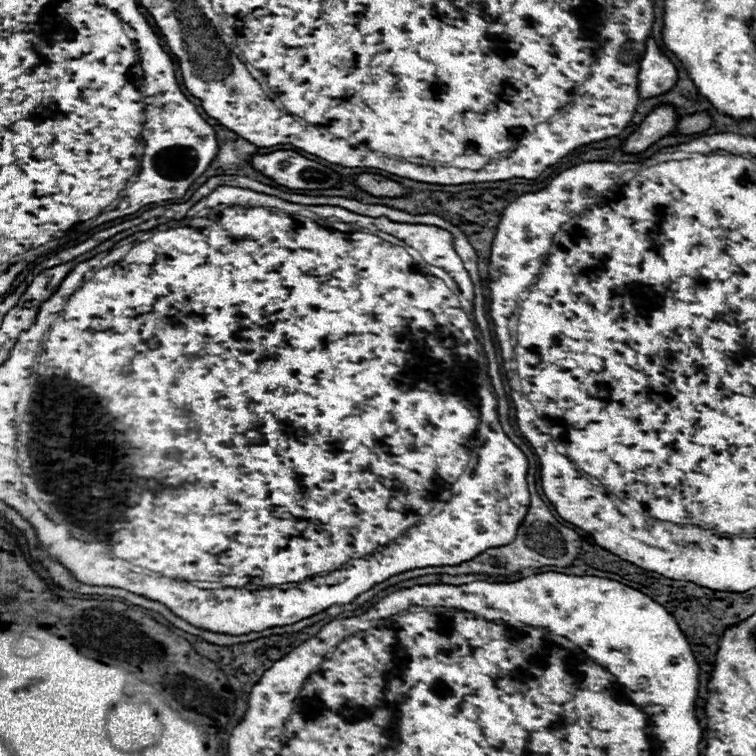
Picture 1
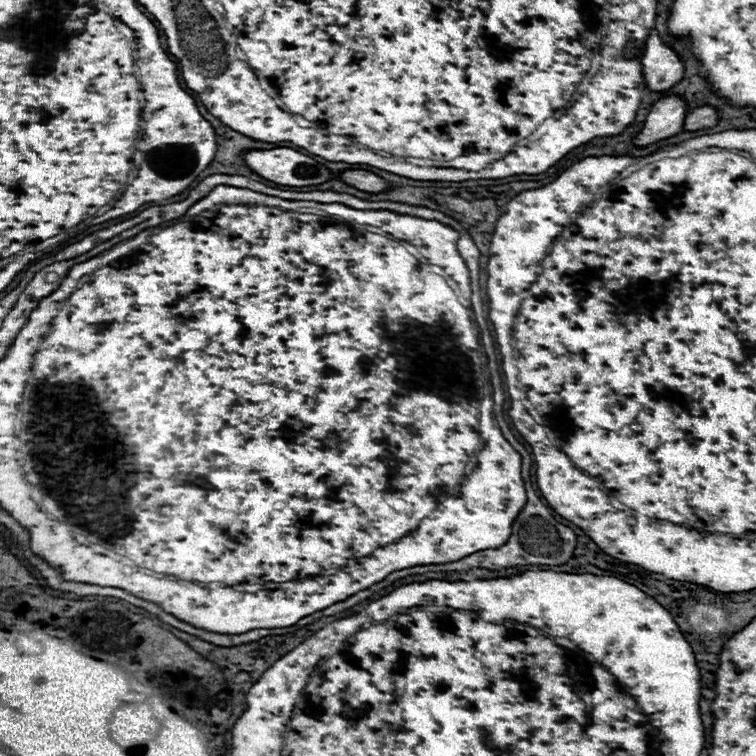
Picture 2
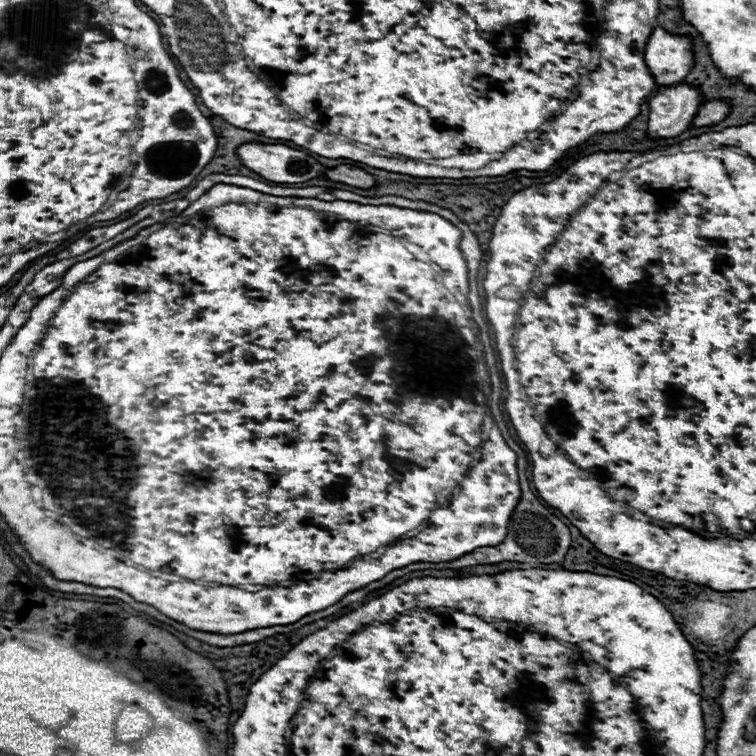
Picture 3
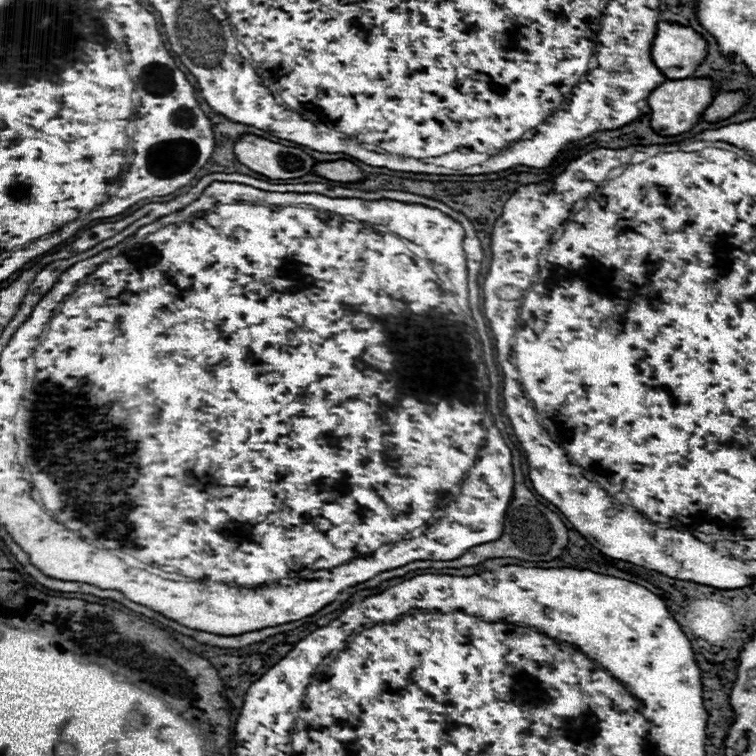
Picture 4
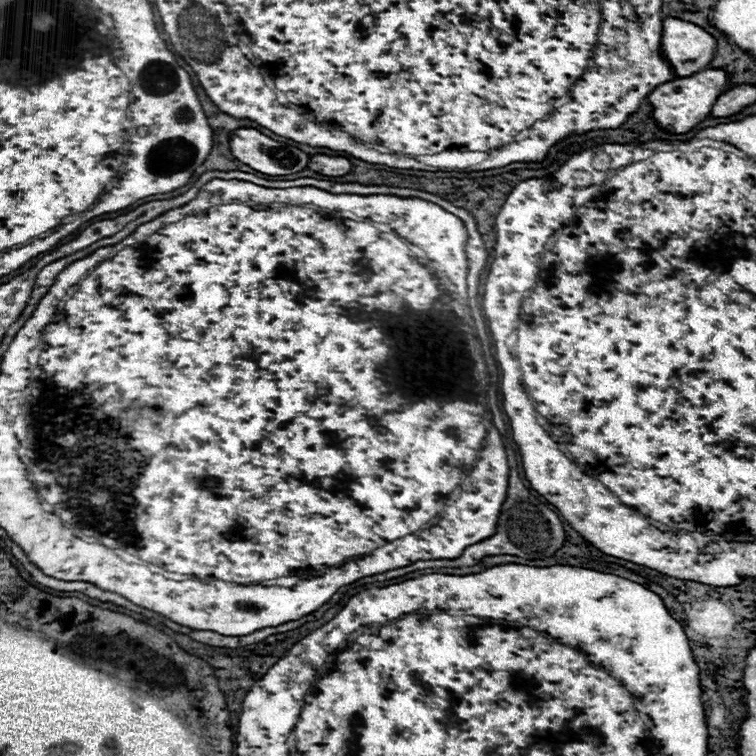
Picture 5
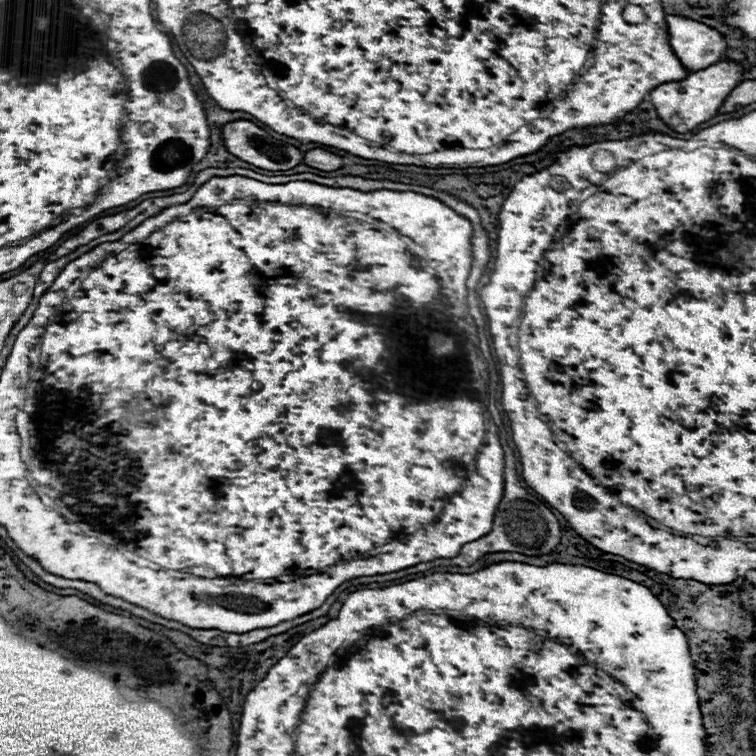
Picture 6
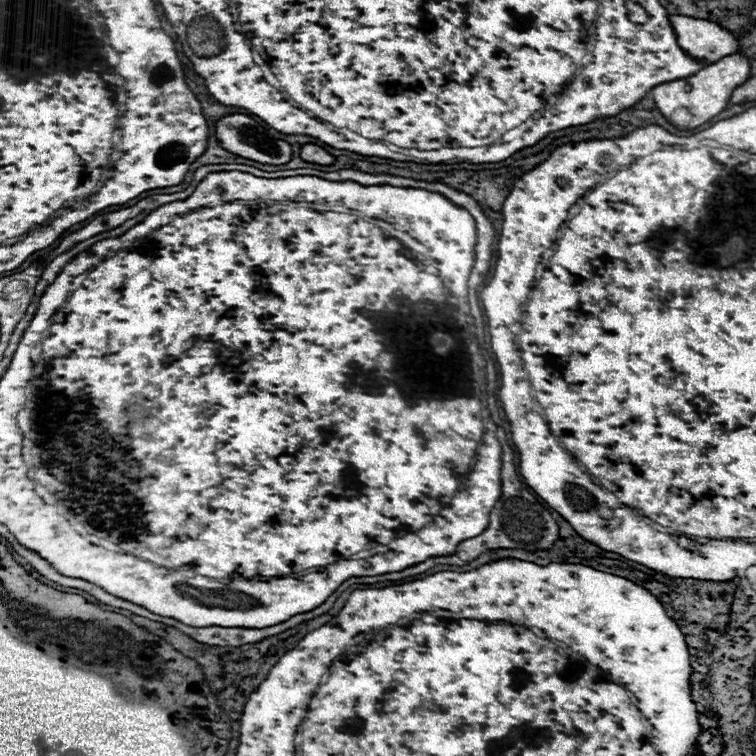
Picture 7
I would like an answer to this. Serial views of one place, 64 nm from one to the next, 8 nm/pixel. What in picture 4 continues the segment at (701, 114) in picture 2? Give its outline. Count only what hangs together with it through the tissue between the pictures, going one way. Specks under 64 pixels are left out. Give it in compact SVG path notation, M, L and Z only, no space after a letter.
M722 92L714 98L714 102L706 108L702 120L704 122L718 122L724 118L730 118L734 112L738 112L748 100L748 94L744 92Z

